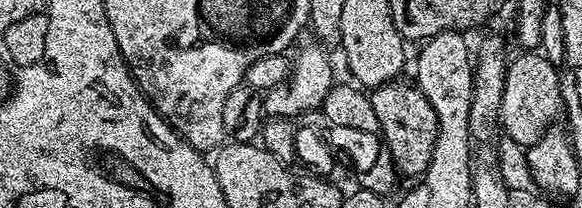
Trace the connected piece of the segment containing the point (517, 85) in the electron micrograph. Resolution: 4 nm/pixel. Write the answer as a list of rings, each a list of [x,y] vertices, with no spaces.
[[[519,52],[508,61],[507,75],[505,76],[505,96],[501,96],[501,130],[506,137],[512,138],[517,144],[524,148],[532,144],[543,135],[546,130],[552,129],[555,122],[560,121],[564,113],[563,88],[561,85],[561,74],[549,59],[543,55],[543,52]]]

